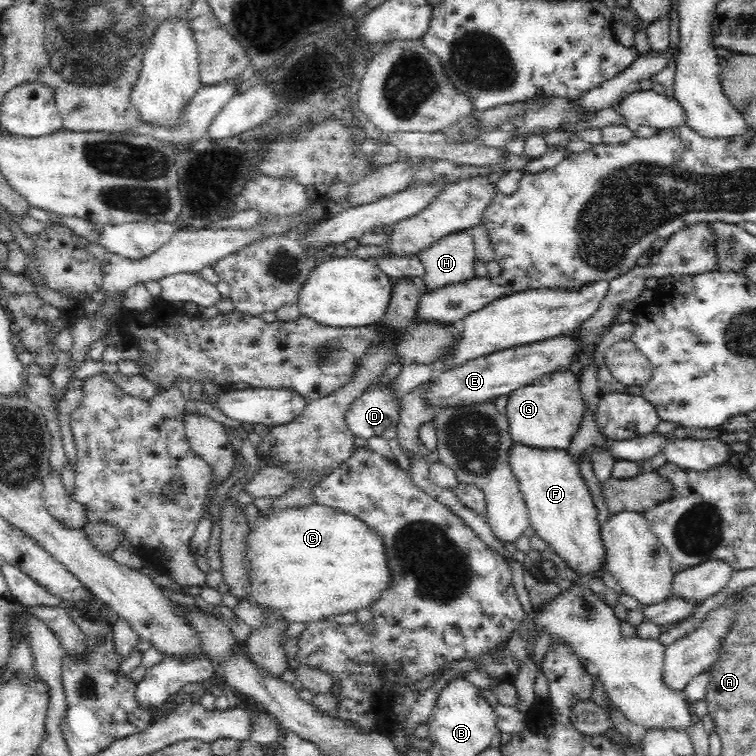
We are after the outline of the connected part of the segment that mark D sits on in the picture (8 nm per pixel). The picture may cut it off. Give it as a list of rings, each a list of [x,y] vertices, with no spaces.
[[[373,384],[367,391],[354,399],[350,409],[344,413],[348,431],[354,437],[382,437],[387,441],[396,438],[396,422],[400,406],[391,397],[389,384]]]

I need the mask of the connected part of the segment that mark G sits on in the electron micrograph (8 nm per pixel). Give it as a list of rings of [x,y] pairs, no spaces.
[[[570,368],[556,369],[539,376],[508,395],[505,416],[512,441],[533,448],[568,450],[568,444],[584,418],[584,405],[579,379]]]

